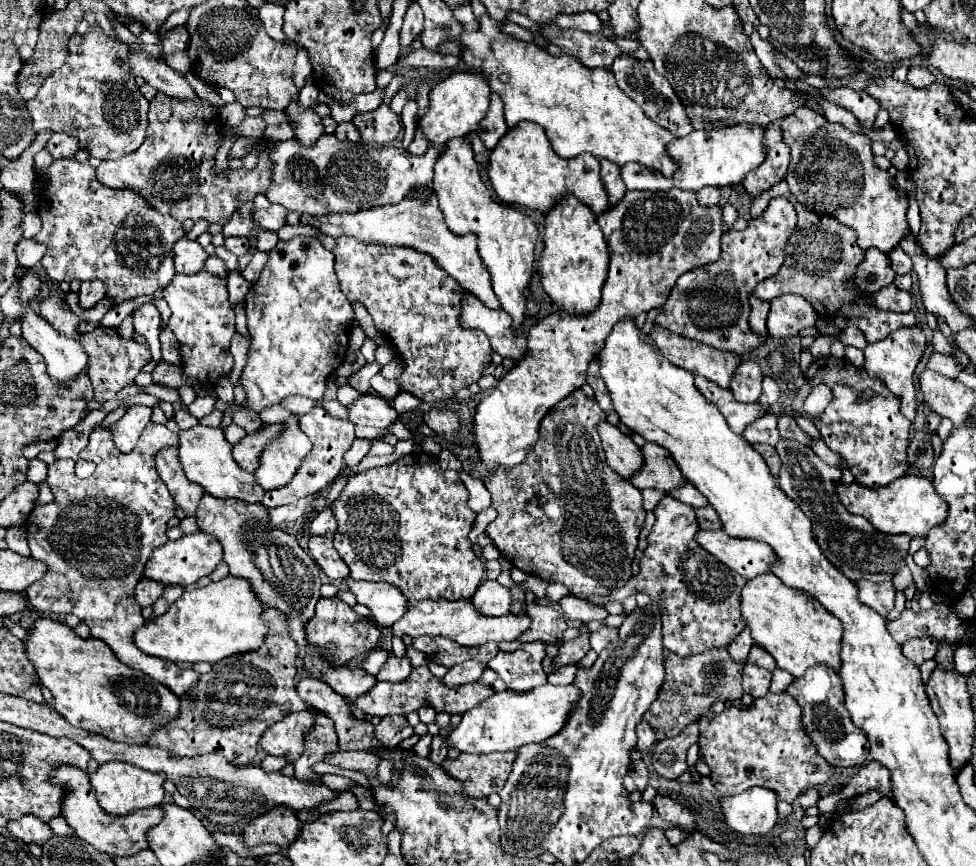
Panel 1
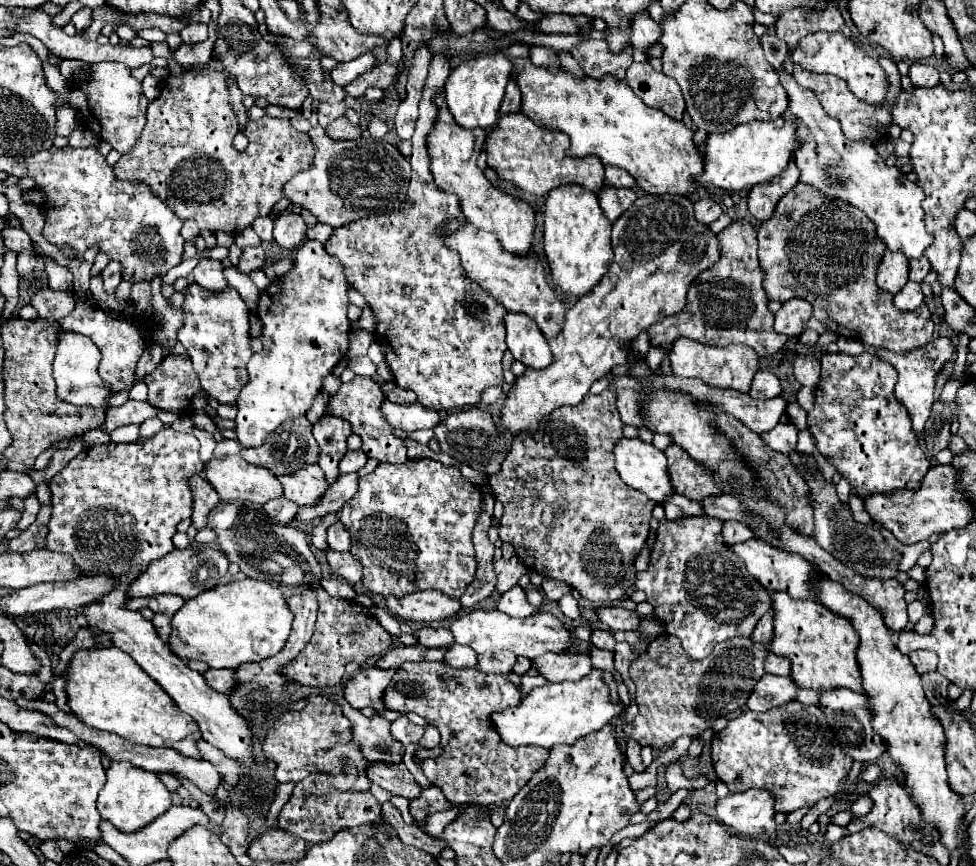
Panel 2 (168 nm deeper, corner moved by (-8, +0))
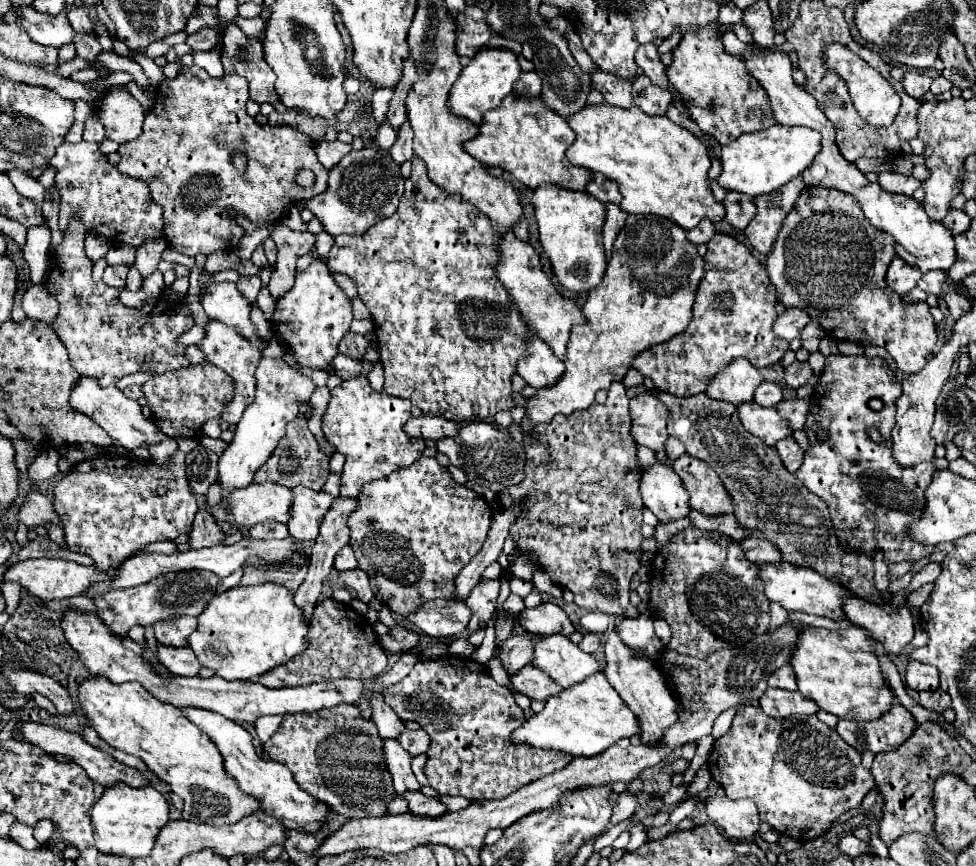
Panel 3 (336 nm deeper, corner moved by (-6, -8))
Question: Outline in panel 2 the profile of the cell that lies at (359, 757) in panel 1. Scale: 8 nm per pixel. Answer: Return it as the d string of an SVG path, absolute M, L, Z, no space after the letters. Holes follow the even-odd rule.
M372 762L372 766L368 768L368 778L382 786L384 790L396 794L396 796L404 796L408 800L414 800L420 796L422 788L416 784L414 776L406 770L404 764L394 764L394 766L388 766L388 764L378 764L378 762Z

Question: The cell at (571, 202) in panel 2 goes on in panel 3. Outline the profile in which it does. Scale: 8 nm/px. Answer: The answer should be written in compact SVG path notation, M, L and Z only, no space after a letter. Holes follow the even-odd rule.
M542 184L532 196L540 244L550 258L556 280L572 292L588 292L596 288L606 272L606 252L600 236L606 204L588 196L588 192L566 190L556 184Z

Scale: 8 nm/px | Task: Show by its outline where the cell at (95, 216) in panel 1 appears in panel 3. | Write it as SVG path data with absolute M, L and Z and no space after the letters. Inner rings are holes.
M62 144L46 164L46 170L48 168L56 170L54 188L60 192L58 226L62 232L72 218L78 218L88 232L134 248L140 248L146 240L154 238L164 238L168 242L164 236L164 208L152 200L148 184L116 172L116 168L106 162L106 156L100 154L98 144Z

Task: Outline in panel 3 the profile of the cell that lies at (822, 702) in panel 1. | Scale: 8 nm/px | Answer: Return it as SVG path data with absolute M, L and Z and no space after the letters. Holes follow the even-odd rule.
M894 702L892 708L876 720L838 720L836 732L860 754L868 750L872 754L880 754L896 750L900 744L904 744L908 736L914 732L914 728L914 716L906 712L906 708L900 702Z

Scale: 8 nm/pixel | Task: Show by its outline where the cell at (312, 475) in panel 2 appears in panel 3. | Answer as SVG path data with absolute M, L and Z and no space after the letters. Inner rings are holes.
M306 486L292 488L292 506L288 518L290 536L298 540L314 540L332 502L334 498L324 490L312 490Z

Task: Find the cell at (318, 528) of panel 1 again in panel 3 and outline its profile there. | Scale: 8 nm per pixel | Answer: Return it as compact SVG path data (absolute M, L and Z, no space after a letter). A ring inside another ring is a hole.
M346 544L346 546L336 554L334 568L336 568L336 570L352 570L352 568L356 568L356 566L358 566L358 562L356 562L356 558L354 558L354 552L352 552L350 544Z

